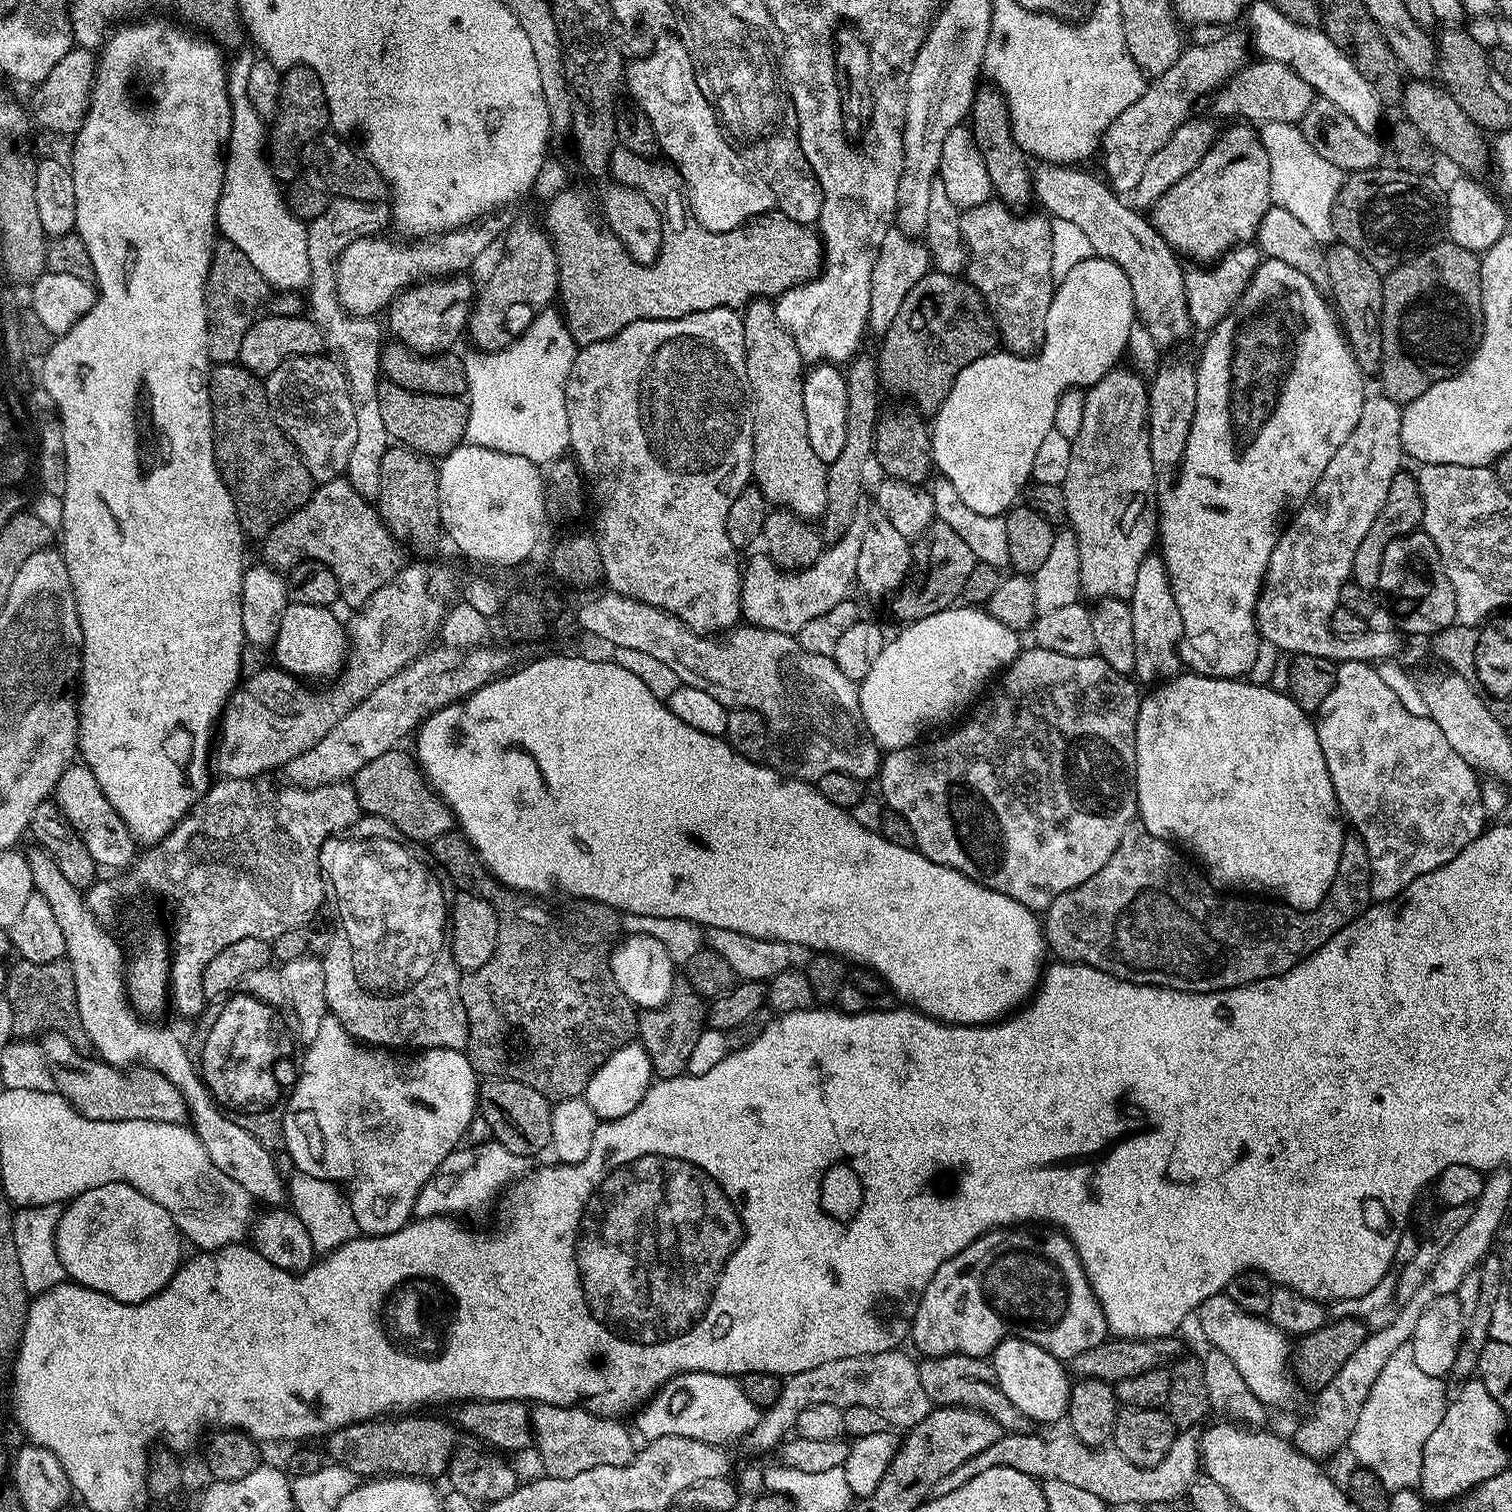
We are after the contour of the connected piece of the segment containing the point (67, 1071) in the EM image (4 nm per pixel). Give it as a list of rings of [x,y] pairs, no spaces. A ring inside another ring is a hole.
[[[61,1032],[43,1033],[38,1045],[53,1075],[55,1091],[86,1118],[102,1122],[149,1120],[171,1124],[184,1124],[189,1119],[184,1095],[164,1076],[115,1068],[92,1054],[83,1056],[77,1045]]]

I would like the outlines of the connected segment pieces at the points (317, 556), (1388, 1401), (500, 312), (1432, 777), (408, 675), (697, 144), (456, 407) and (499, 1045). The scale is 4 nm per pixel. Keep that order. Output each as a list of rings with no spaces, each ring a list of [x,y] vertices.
[[[346,478],[331,480],[313,487],[311,498],[301,508],[289,514],[285,520],[275,524],[267,536],[263,537],[262,544],[264,544],[262,560],[270,568],[290,570],[303,560],[317,560],[330,566],[330,570],[334,570],[334,578],[338,578],[340,600],[348,603],[352,610],[363,608],[383,584],[395,577],[406,560],[400,553],[401,545],[388,531],[373,501],[367,496],[358,494],[358,490],[354,490],[354,486]]]
[[[1411,1343],[1398,1346],[1394,1354],[1382,1366],[1382,1374],[1378,1374],[1374,1386],[1370,1386],[1370,1394],[1366,1398],[1366,1406],[1362,1406],[1362,1414],[1358,1414],[1358,1422],[1350,1434],[1346,1448],[1352,1451],[1355,1462],[1361,1468],[1368,1468],[1386,1486],[1389,1493],[1403,1488],[1415,1489],[1422,1474],[1422,1450],[1426,1446],[1426,1438],[1434,1434],[1438,1422],[1442,1422],[1444,1410],[1450,1403],[1450,1392],[1444,1389],[1445,1381],[1438,1377],[1424,1374],[1414,1360],[1414,1350]]]
[[[524,216],[507,225],[502,245],[508,253],[488,276],[484,289],[479,289],[468,317],[467,335],[482,352],[496,352],[510,346],[525,332],[538,313],[557,299],[560,286],[558,260],[552,249],[552,237],[539,223]]]
[[[1351,660],[1337,667],[1334,686],[1326,694],[1326,702],[1322,702],[1314,723],[1336,802],[1347,823],[1356,827],[1355,835],[1366,846],[1370,858],[1373,901],[1392,900],[1414,878],[1422,878],[1422,874],[1430,874],[1430,870],[1438,870],[1438,866],[1453,860],[1484,831],[1486,813],[1477,773],[1454,754],[1454,746],[1446,742],[1446,734],[1438,730],[1428,715],[1410,714],[1398,702],[1398,694],[1382,682],[1372,664]]]
[[[429,647],[415,660],[411,660],[405,668],[398,670],[398,674],[386,678],[386,682],[382,682],[378,690],[374,690],[362,703],[354,706],[354,710],[350,710],[350,714],[346,714],[346,718],[342,718],[342,722],[338,722],[338,726],[334,726],[334,730],[330,730],[330,734],[322,738],[322,742],[315,744],[306,754],[298,754],[298,758],[284,765],[282,772],[283,775],[288,775],[287,783],[297,788],[317,788],[323,784],[344,782],[355,777],[356,772],[366,766],[366,762],[374,762],[378,754],[386,754],[391,748],[397,747],[403,736],[411,737],[427,716],[448,704],[465,700],[471,692],[478,691],[497,676],[505,675],[516,664],[513,655],[508,656],[508,653],[503,651],[436,647]]]
[[[673,34],[665,35],[663,38],[656,41],[652,52],[649,56],[640,56],[636,61],[629,63],[624,69],[622,77],[623,83],[626,85],[626,92],[632,95],[631,103],[635,107],[641,108],[646,114],[646,118],[650,118],[650,126],[654,126],[654,134],[656,135],[656,143],[661,153],[665,152],[667,159],[670,161],[673,168],[680,174],[681,180],[684,182],[686,199],[690,205],[691,215],[696,217],[696,221],[702,227],[711,232],[729,232],[735,228],[739,228],[748,223],[753,216],[763,216],[776,208],[776,199],[774,198],[774,190],[770,190],[770,186],[755,172],[750,165],[742,158],[742,154],[738,154],[738,150],[734,150],[734,146],[729,142],[727,136],[724,135],[724,130],[720,126],[720,120],[716,116],[715,110],[710,102],[706,102],[706,98],[702,94],[702,90],[698,90],[698,82],[694,78],[694,66],[691,65],[691,58],[688,56],[688,45],[683,39],[680,40]]]
[[[384,378],[376,385],[374,403],[378,410],[382,410],[382,422],[389,437],[397,445],[412,448],[429,458],[443,458],[451,454],[459,444],[465,443],[464,435],[468,421],[467,399],[411,392]]]
[[[459,831],[443,832],[441,836],[432,837],[430,847],[432,847],[433,858],[444,867],[445,874],[457,884],[457,889],[467,889],[471,885],[468,883],[473,880],[477,884],[475,887],[494,906],[496,917],[498,918],[498,938],[496,939],[494,954],[482,967],[469,971],[460,977],[460,997],[462,998],[462,1006],[466,1010],[466,1018],[468,1019],[468,1046],[466,1049],[468,1060],[481,1077],[491,1078],[501,1076],[514,1082],[526,1082],[526,1086],[534,1086],[534,1090],[538,1090],[552,1102],[581,1095],[584,1088],[590,1082],[590,1078],[602,1066],[602,1062],[606,1062],[606,1058],[610,1058],[610,1054],[614,1054],[614,1050],[633,1043],[638,1036],[637,1009],[628,1001],[626,994],[622,994],[622,990],[618,990],[618,982],[614,982],[614,974],[610,970],[610,962],[608,961],[614,945],[622,936],[621,913],[610,906],[606,906],[600,900],[573,899],[569,903],[572,905],[569,908],[562,909],[561,912],[551,912],[550,909],[543,908],[540,904],[535,904],[532,901],[535,899],[529,898],[527,895],[521,894],[513,889],[505,888],[495,878],[489,879],[480,857],[476,854],[476,849],[468,843],[467,836],[461,834]]]

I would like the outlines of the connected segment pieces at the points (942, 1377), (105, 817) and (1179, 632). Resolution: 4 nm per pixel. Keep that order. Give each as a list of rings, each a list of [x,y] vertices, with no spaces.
[[[944,1355],[925,1357],[919,1363],[922,1388],[932,1402],[939,1407],[976,1409],[994,1418],[1003,1431],[1026,1433],[1033,1431],[1033,1423],[1026,1418],[1001,1388],[996,1384],[996,1375],[991,1363],[983,1357],[968,1355]]]
[[[82,762],[69,764],[62,778],[58,778],[54,803],[60,808],[60,813],[67,818],[69,826],[82,838],[86,850],[90,850],[90,858],[94,858],[94,862],[101,869],[124,868],[137,859],[137,840],[132,837],[126,822],[122,822],[118,810],[110,806],[106,794],[102,794],[98,778],[94,778],[94,774]]]
[[[1156,554],[1145,556],[1138,568],[1132,592],[1128,597],[1133,619],[1135,677],[1139,681],[1155,683],[1175,677],[1182,668],[1179,655],[1179,640],[1183,636],[1181,612],[1169,584],[1168,572],[1163,559]]]

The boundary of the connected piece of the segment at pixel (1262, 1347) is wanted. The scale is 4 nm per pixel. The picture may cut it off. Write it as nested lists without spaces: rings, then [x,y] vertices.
[[[1226,1294],[1211,1296],[1202,1302],[1198,1309],[1200,1328],[1215,1351],[1226,1354],[1234,1366],[1238,1366],[1238,1374],[1246,1378],[1246,1386],[1269,1409],[1284,1408],[1296,1396],[1298,1381],[1290,1367],[1289,1337],[1282,1330],[1274,1327],[1271,1321],[1262,1316],[1246,1314]]]

